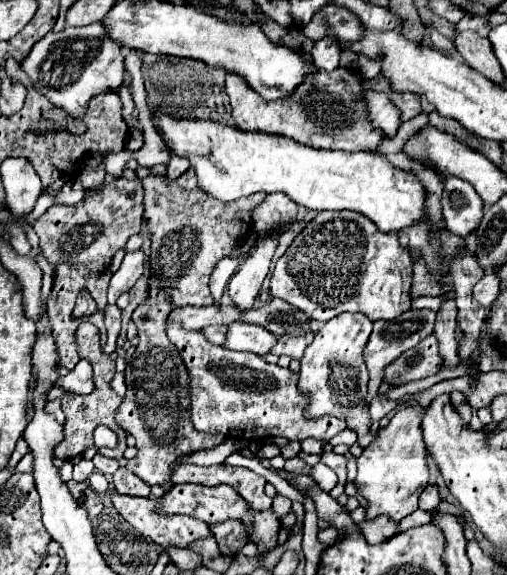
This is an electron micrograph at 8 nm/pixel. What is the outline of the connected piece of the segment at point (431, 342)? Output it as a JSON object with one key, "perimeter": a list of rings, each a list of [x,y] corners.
{"perimeter":[[[435,336],[421,340],[413,350],[403,352],[385,370],[385,382],[391,386],[401,386],[411,380],[427,378],[441,370],[441,354]]]}

